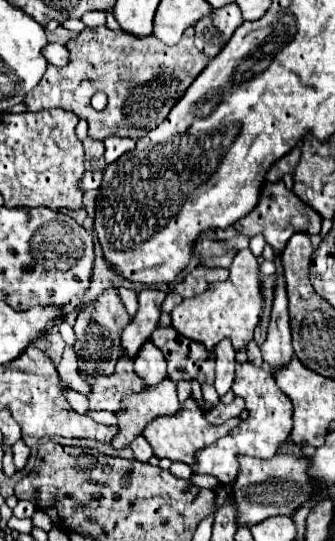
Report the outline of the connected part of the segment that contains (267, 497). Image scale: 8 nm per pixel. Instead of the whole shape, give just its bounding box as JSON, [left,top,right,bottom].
[233,455,315,525]

